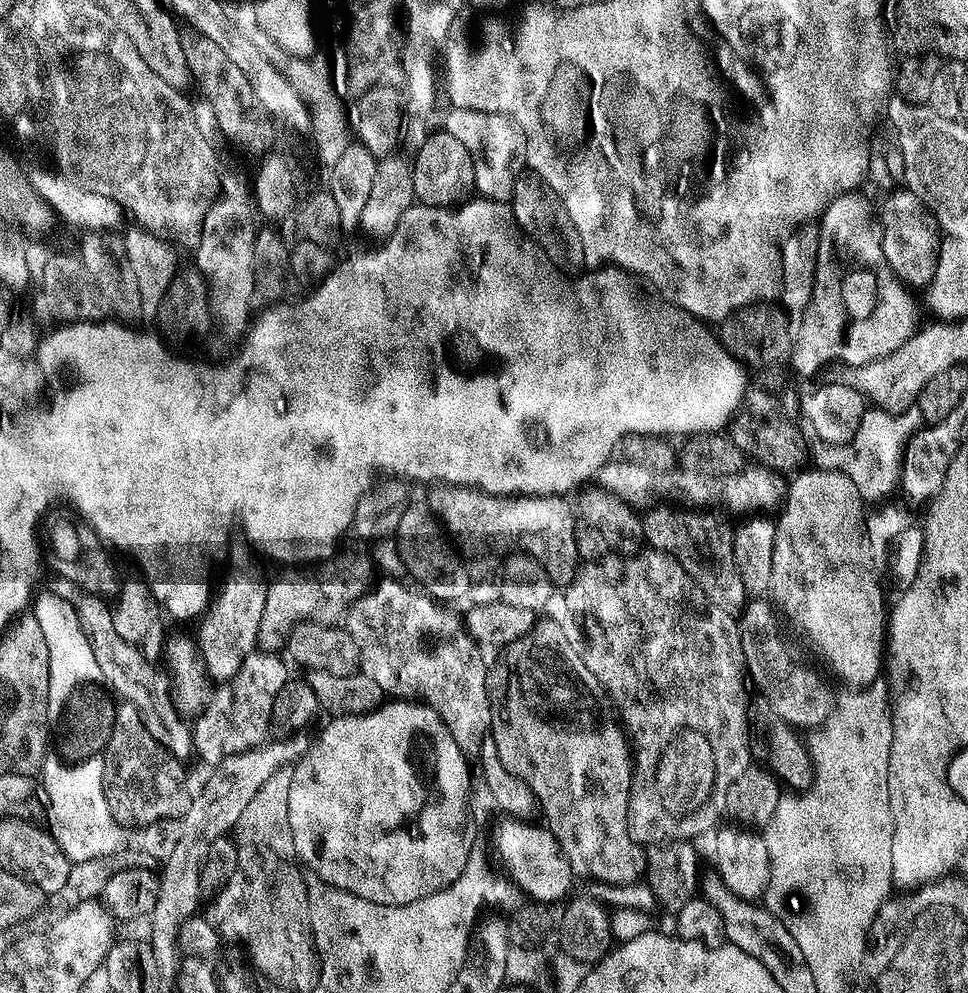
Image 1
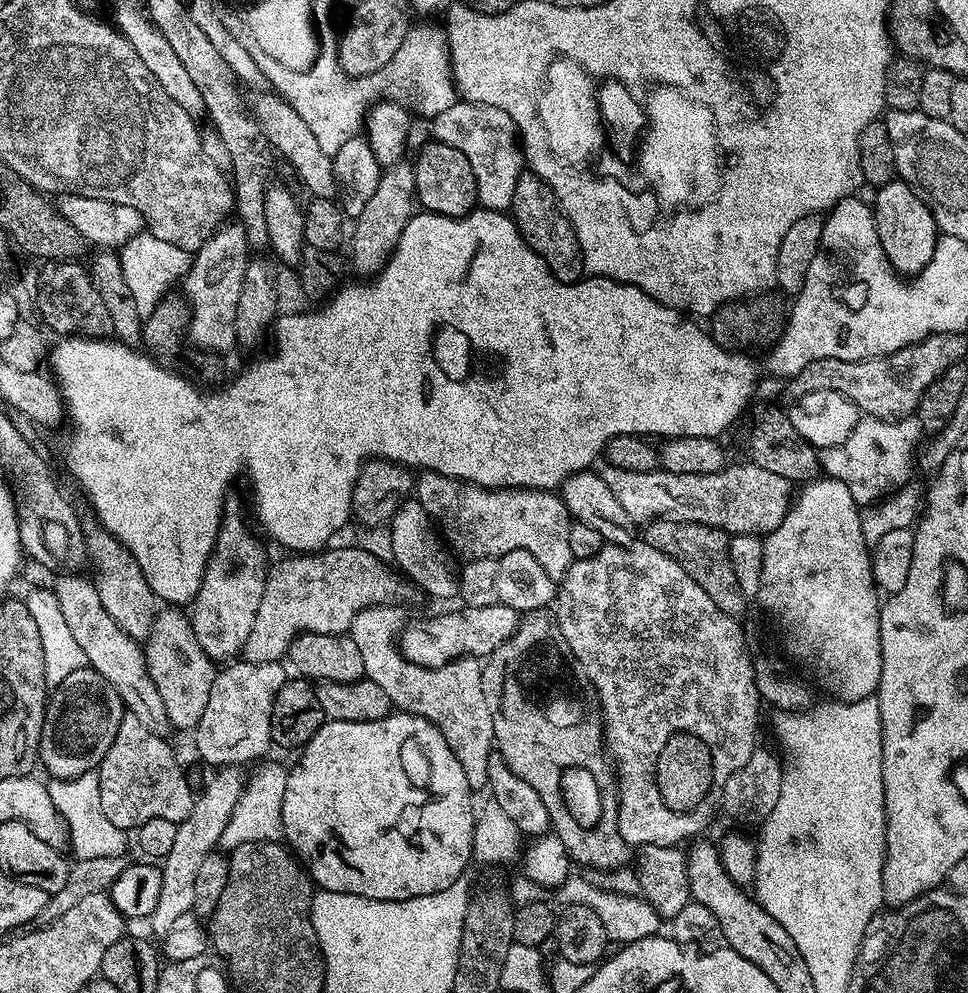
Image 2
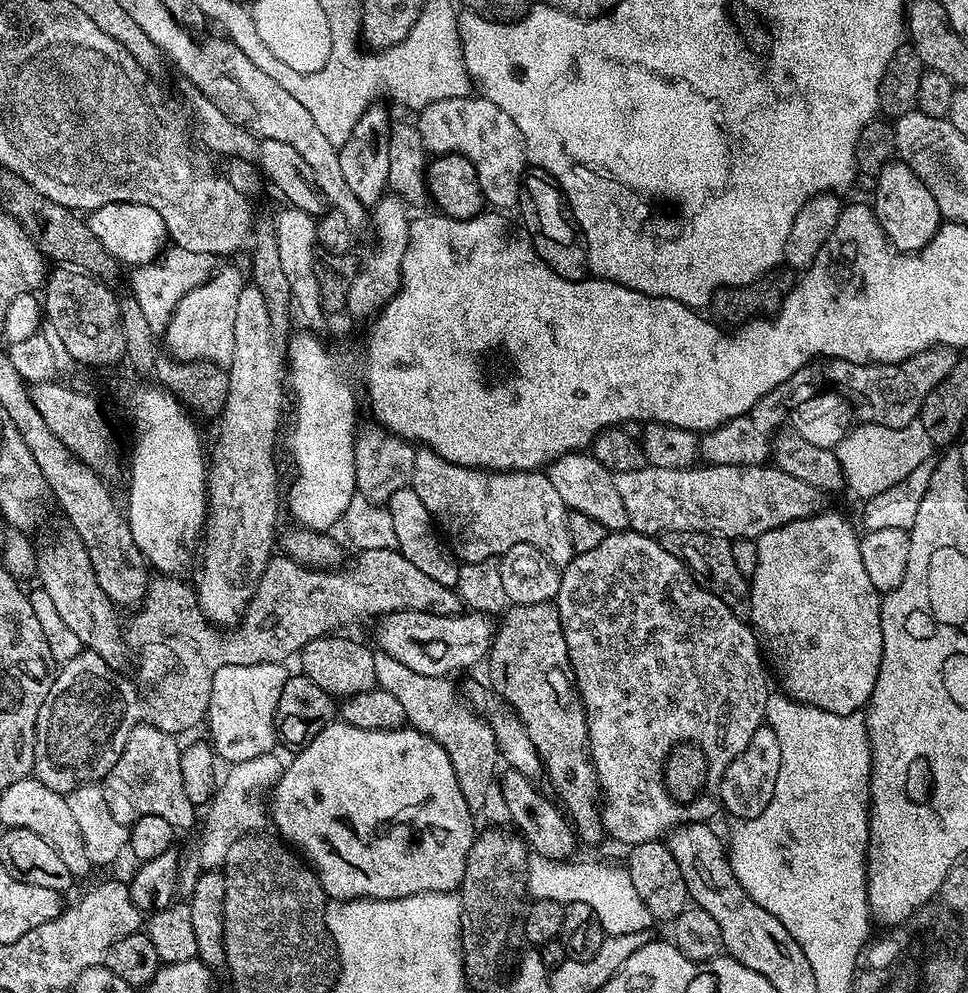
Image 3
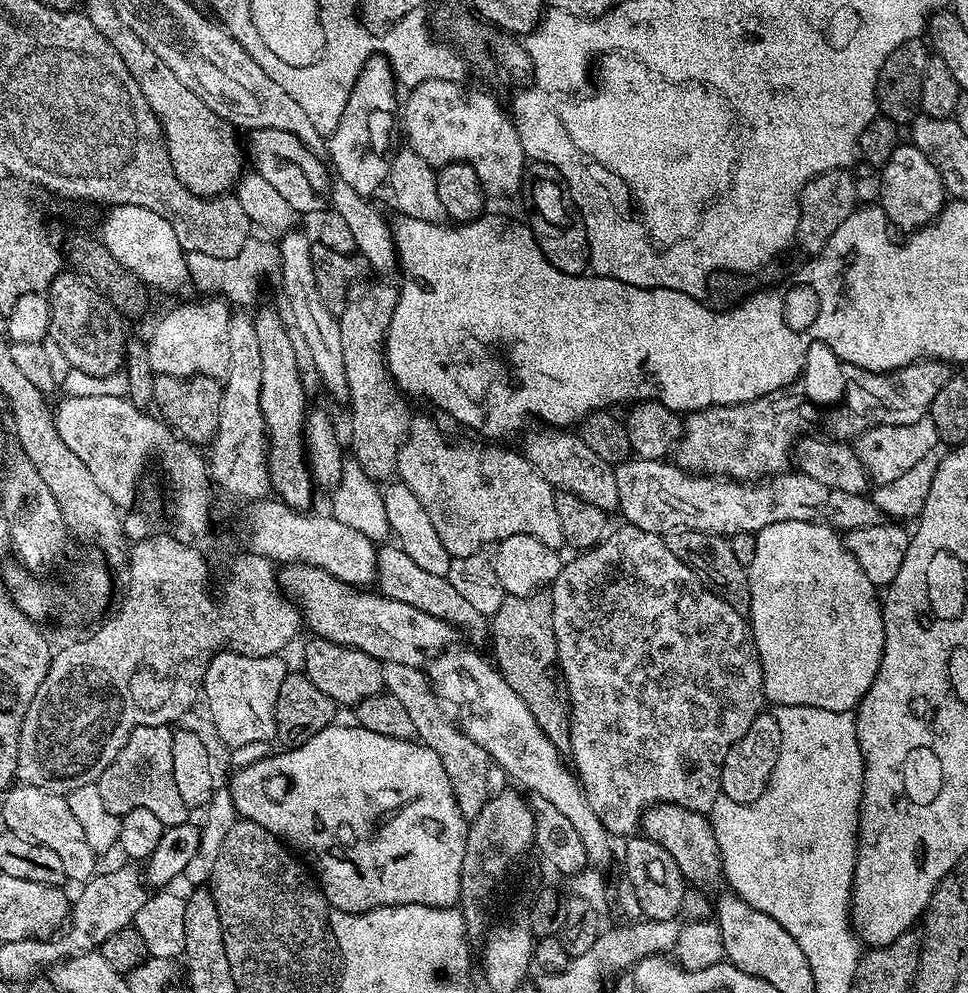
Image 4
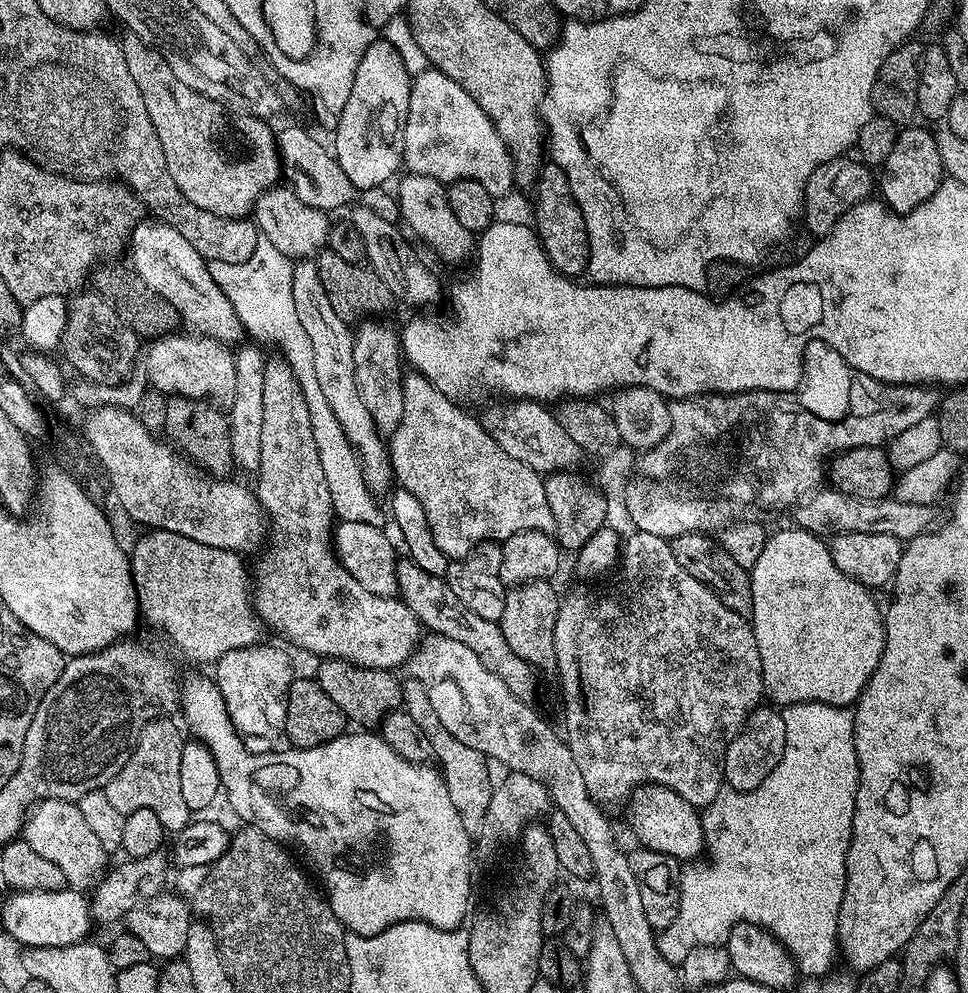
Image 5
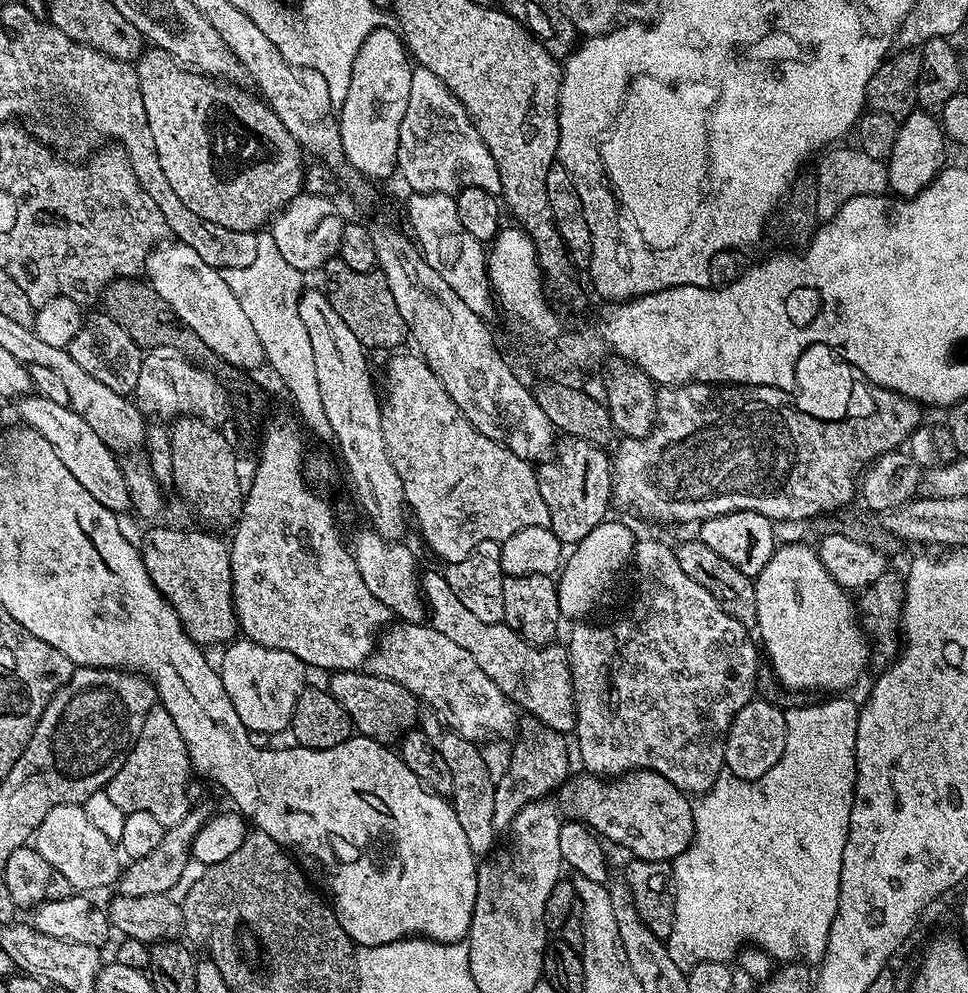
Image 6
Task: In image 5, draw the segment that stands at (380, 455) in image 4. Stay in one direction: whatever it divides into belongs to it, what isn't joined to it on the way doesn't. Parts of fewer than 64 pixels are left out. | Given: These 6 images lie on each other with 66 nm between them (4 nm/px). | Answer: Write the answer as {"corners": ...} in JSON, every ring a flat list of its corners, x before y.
{"corners":[[364,318,352,332,352,369,354,370,354,382,358,386,358,398,362,398,362,406,370,410,370,418,374,418,376,431,381,434,391,434,398,426,402,418,402,406,404,405,404,382,402,371,402,349,398,343,395,331,391,332,384,324,379,324,379,319]]}

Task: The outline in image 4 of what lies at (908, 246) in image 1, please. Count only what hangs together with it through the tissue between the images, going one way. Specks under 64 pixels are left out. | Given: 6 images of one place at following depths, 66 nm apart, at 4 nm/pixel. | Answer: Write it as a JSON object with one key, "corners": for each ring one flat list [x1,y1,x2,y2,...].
{"corners":[[911,142,897,143,895,150,892,151,890,158,882,165,879,172,880,200,878,200,878,207,886,214,888,223,893,229,908,228,907,230,915,230,923,228,926,224,933,223,946,202,946,193,936,168,928,161,928,156,925,155,921,148,917,148]]}

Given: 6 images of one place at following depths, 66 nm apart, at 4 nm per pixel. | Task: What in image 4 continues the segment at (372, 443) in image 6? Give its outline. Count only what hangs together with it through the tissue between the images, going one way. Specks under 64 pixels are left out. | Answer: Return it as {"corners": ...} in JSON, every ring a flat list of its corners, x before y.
{"corners":[[289,230,285,232,283,235,281,235,278,240,278,242,280,242,280,252,278,248,278,268,280,264,280,288,282,291,284,291,284,300,286,303,288,303,288,312,290,315,292,315,293,322,296,323,296,330,294,326,295,335,298,337,299,343,302,345,302,348,303,348,302,343,304,343,304,348,306,351,308,351,308,356,310,359,312,359,312,364,314,367,316,367,316,372,318,375,320,375,321,382,324,383,325,386,328,387,329,390,332,391,334,395,340,396,340,398,344,398,347,397,348,395,348,383,346,382,346,366,342,362,342,334,340,333,340,321,332,313,332,311,328,309,326,305,324,305,324,303,322,302,322,294,318,294,318,282,314,282,314,262,312,261,313,241,310,239,310,236,308,240,308,236,306,233,296,231,297,230]]}

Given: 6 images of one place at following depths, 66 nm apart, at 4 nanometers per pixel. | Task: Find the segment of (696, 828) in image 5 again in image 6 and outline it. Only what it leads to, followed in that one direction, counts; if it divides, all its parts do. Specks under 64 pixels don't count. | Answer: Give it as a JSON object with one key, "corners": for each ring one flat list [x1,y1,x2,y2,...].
{"corners":[[640,768,615,778,591,774,573,775,559,789,567,815,587,824,605,841,613,840,638,860,675,861,692,844,694,838,693,801,670,778]]}

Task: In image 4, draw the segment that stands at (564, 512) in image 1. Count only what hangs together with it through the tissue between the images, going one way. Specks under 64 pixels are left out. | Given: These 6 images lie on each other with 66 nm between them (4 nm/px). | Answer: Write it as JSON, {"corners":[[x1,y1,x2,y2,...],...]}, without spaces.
{"corners":[[420,416,411,421,396,455,395,475,399,483,410,486,418,494,418,502,426,508,442,546,453,556,474,556,483,544,495,545,514,534,530,534,546,546,559,549,564,544,562,526,558,526,558,510,552,485,534,470,534,466,519,451,507,452,504,446,480,444,451,444,440,433,440,428,428,416]]}

